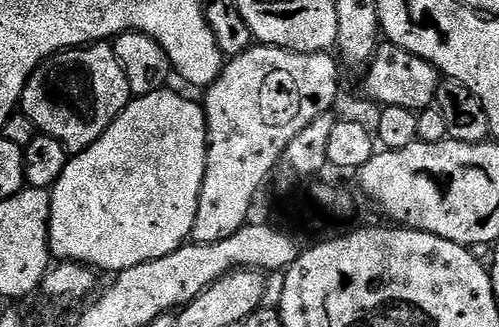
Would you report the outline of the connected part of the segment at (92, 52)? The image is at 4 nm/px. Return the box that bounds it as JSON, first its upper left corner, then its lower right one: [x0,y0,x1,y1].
[19,41,132,153]

